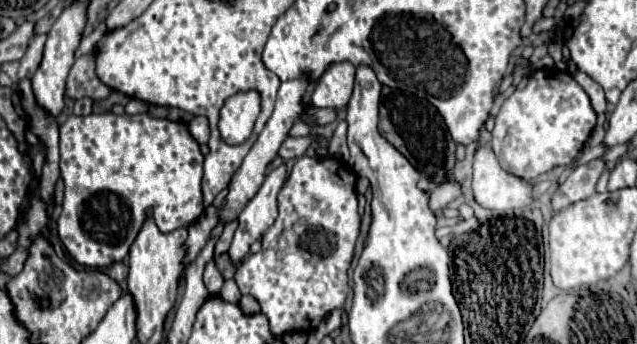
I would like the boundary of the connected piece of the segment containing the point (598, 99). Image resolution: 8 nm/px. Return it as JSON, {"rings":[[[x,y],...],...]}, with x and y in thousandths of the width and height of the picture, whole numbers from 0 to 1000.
{"rings":[[[912,206],[903,212],[903,230],[906,230],[906,241],[918,259],[918,270],[925,276],[934,328],[950,328],[950,270],[947,270],[943,247],[934,241],[925,218],[915,218]]]}

